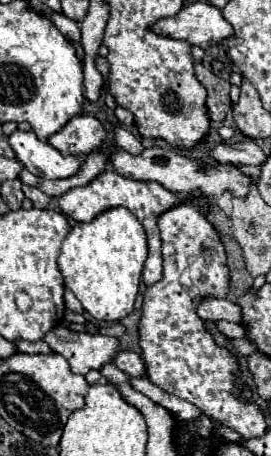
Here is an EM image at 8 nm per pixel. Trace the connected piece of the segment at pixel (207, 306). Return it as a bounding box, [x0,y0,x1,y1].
[197,297,241,323]

